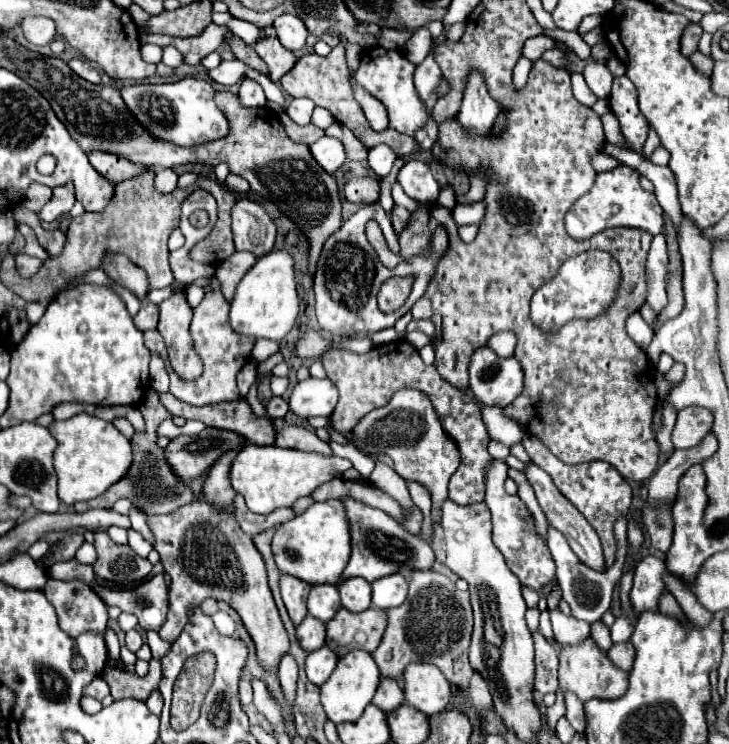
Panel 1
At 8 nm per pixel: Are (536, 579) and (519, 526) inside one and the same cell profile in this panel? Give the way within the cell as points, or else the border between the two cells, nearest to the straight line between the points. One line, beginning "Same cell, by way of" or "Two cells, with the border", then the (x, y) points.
Same cell, by way of (536, 572)

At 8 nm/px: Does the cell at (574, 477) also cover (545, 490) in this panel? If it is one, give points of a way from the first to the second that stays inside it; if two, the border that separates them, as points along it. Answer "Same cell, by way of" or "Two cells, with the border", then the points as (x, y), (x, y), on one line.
Two cells, with the border (532, 463), (538, 465), (542, 470), (546, 471), (546, 474), (550, 475), (558, 490), (580, 510), (594, 529)

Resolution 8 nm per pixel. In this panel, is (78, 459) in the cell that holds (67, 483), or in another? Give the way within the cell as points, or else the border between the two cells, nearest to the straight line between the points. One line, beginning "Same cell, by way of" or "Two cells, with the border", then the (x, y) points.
Same cell, by way of (67, 471)

